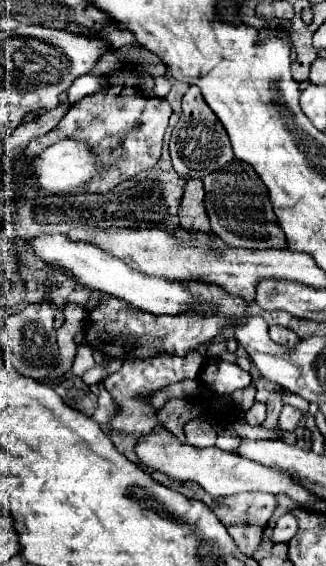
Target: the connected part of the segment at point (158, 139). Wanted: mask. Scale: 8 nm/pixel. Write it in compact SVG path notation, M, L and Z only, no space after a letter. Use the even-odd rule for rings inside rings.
M122 69L122 71L118 71L118 73L112 75L112 87L108 91L100 91L100 93L88 95L80 103L74 103L72 109L56 125L56 129L52 129L50 133L44 133L44 135L32 139L28 143L28 147L26 147L26 149L30 149L28 157L32 157L32 153L40 153L42 149L46 149L48 145L56 143L62 137L80 137L80 139L92 141L92 145L96 145L96 149L100 149L100 153L104 153L104 157L124 157L126 159L124 163L120 161L120 169L112 169L112 173L108 173L108 177L96 177L96 181L92 181L92 185L88 185L88 189L80 189L80 191L94 191L94 193L96 191L108 191L114 185L118 185L120 181L126 181L128 177L134 177L136 173L140 173L140 171L150 169L150 167L156 165L156 161L160 157L160 149L162 149L162 137L164 137L166 127L168 127L170 115L172 115L172 109L170 109L170 105L168 105L166 99L160 99L160 97L142 97L136 91L136 75L130 69L126 69L126 71Z

